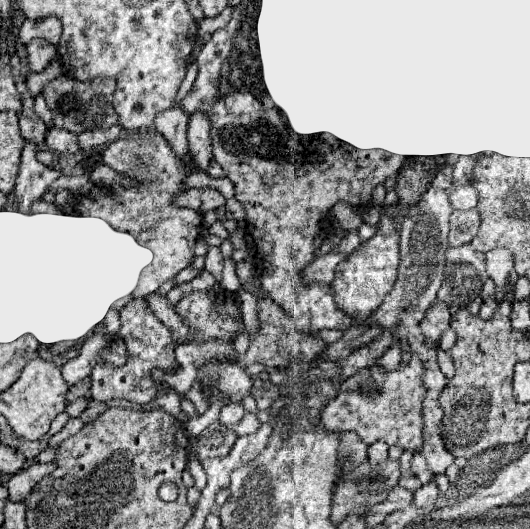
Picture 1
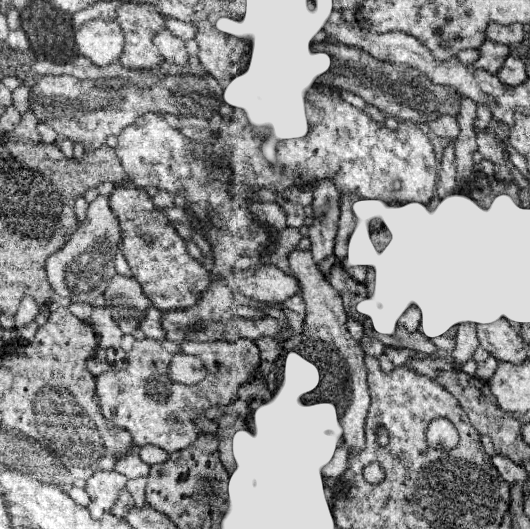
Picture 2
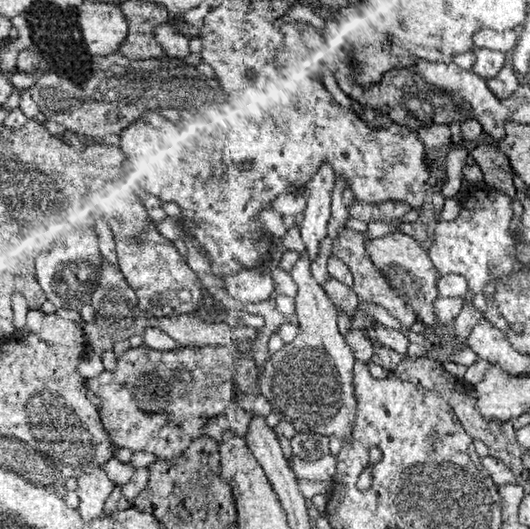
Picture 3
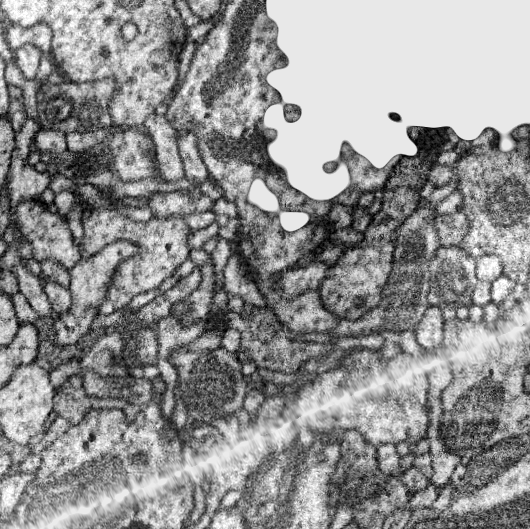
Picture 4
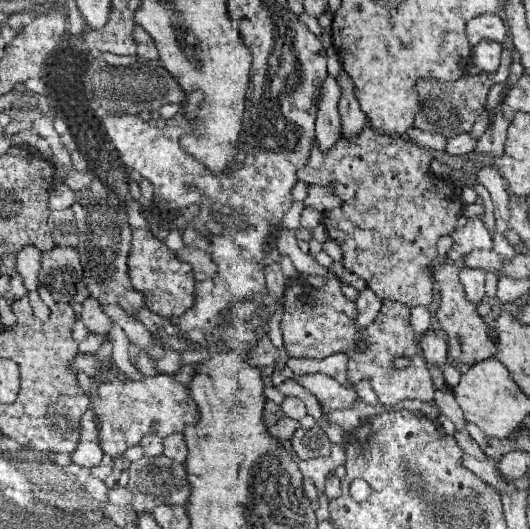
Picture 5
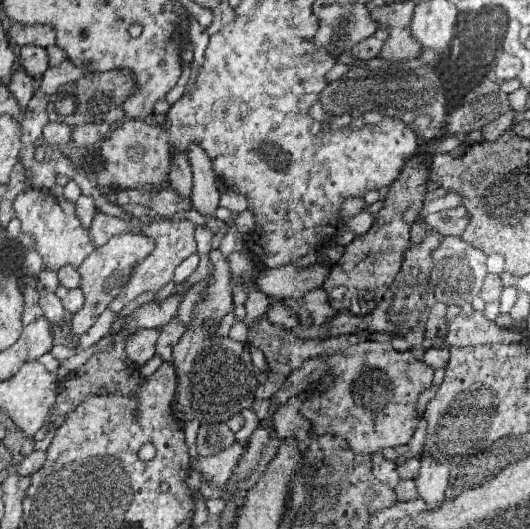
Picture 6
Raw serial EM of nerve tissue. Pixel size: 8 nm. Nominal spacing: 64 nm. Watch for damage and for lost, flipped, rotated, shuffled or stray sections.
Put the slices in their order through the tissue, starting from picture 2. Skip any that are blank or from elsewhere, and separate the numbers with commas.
2, 3, 6, 4, 1, 5

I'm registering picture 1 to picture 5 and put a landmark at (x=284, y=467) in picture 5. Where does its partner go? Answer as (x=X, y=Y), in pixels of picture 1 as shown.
(x=245, y=467)

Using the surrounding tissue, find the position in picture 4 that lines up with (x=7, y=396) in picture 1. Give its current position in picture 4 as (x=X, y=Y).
(x=0, y=400)

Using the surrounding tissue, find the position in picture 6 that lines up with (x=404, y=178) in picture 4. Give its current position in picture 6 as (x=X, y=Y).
(x=412, y=174)

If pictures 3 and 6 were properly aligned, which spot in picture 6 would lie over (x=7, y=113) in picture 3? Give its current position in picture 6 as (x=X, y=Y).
(x=528, y=118)

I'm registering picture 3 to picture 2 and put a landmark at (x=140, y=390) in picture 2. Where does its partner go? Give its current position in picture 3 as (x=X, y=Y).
(x=134, y=395)

